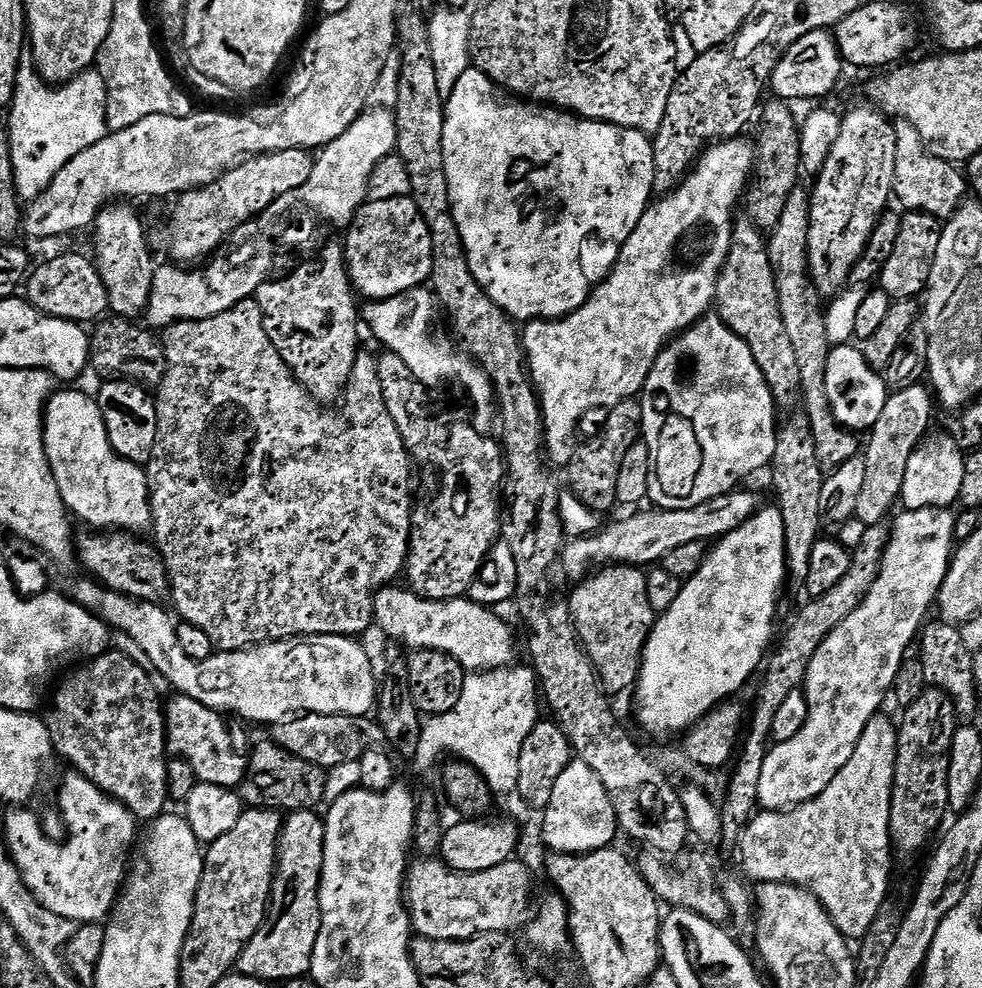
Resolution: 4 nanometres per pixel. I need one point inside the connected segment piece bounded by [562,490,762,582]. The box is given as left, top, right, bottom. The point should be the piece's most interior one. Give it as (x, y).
(643, 540)

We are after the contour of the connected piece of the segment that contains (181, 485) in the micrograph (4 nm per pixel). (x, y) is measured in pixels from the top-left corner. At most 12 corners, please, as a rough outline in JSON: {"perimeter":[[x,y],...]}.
{"perimeter":[[253,298],[162,336],[151,535],[222,652],[363,637],[412,468]]}

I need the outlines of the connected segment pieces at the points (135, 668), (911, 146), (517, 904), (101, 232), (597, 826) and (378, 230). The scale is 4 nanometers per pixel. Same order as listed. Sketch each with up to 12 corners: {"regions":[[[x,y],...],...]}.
{"regions":[[[109,650],[52,700],[55,755],[137,821],[165,815],[165,705]],[[906,119],[895,130],[895,199],[953,216],[966,176]],[[520,858],[456,872],[413,859],[406,903],[425,940],[527,929],[538,911]],[[96,213],[94,263],[111,315],[148,306],[154,263],[139,214]],[[574,758],[542,816],[552,852],[611,847],[619,824],[598,774]],[[411,197],[367,201],[344,235],[348,277],[388,300],[431,279]]]}

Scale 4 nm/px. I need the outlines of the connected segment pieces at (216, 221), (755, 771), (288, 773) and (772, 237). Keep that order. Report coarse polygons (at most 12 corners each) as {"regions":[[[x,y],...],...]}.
{"regions":[[[311,151],[249,156],[175,197],[171,259],[203,261],[282,194]],[[867,525],[845,577],[807,601],[767,657],[722,801],[739,837],[760,802],[774,714],[818,647],[861,605],[891,536]],[[264,738],[238,795],[288,814],[325,803],[325,769]],[[798,186],[766,243],[820,469],[859,455],[826,394],[832,345]]]}

